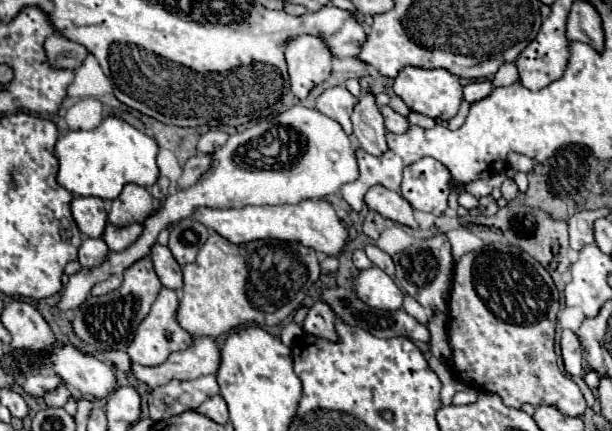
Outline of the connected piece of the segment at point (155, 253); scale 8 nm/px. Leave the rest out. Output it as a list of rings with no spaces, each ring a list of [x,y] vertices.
[[[154,243],[150,249],[150,259],[154,263],[154,271],[160,277],[162,285],[180,293],[180,289],[184,285],[182,283],[182,269],[180,269],[180,265],[176,265],[176,259],[172,257],[170,249]]]

